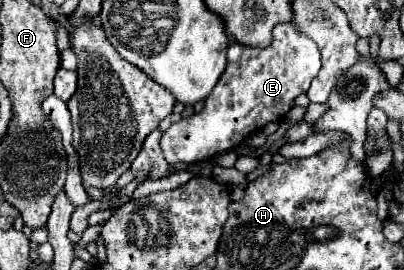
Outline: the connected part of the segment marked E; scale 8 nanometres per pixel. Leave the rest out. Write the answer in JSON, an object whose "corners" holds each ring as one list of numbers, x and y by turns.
{"corners":[[294,24,274,28,274,42,264,50,248,48,238,42,228,46,228,66,204,102,206,106,190,118,172,124,160,138,160,148,170,166,184,162,210,160,220,152,240,146,252,132,262,130,268,122,280,120,292,108,296,96,310,88,320,70,320,50,312,38,304,36]]}

